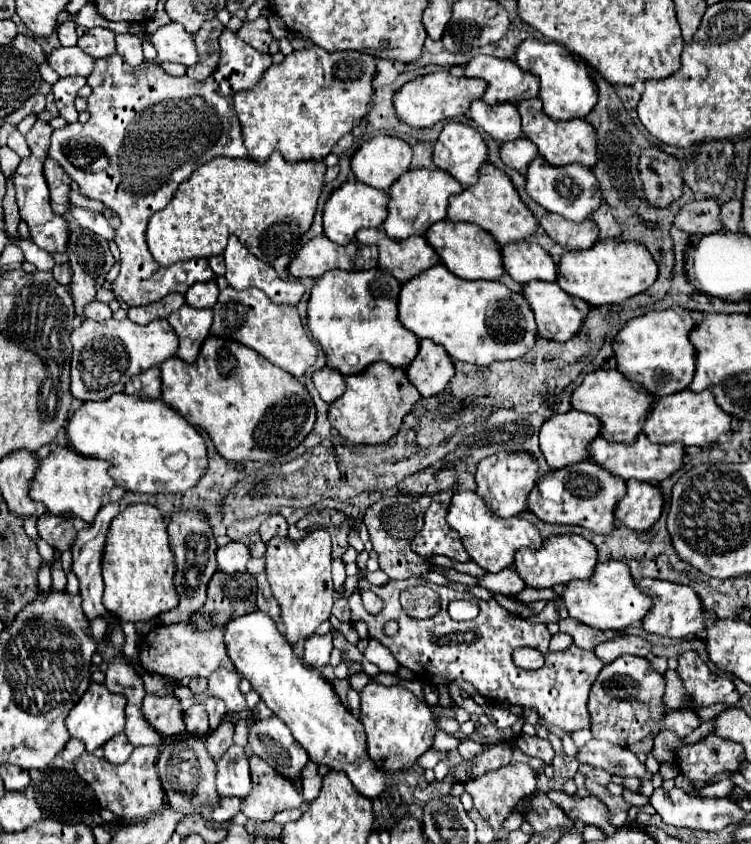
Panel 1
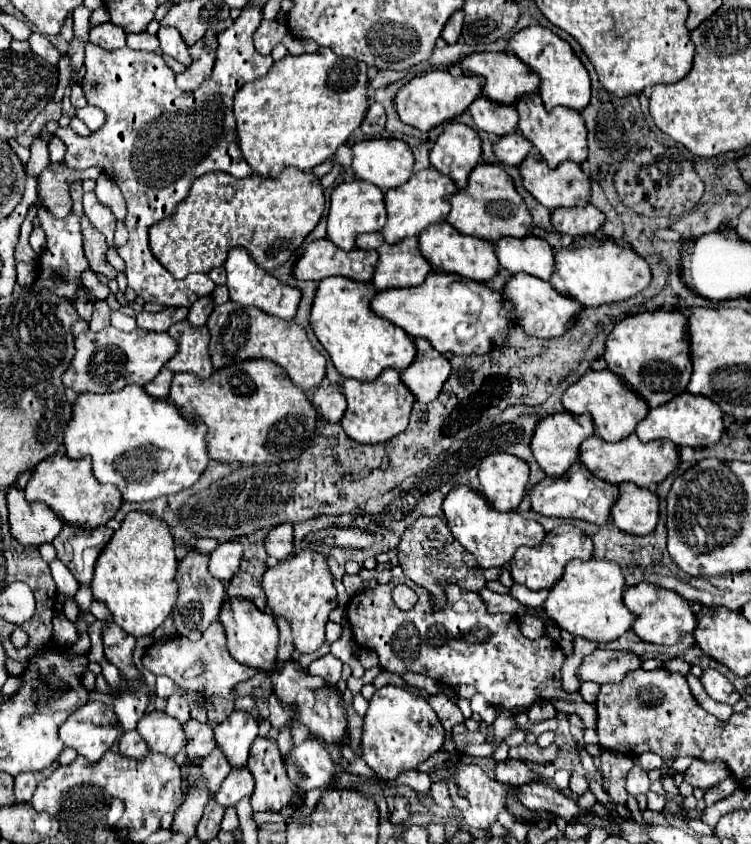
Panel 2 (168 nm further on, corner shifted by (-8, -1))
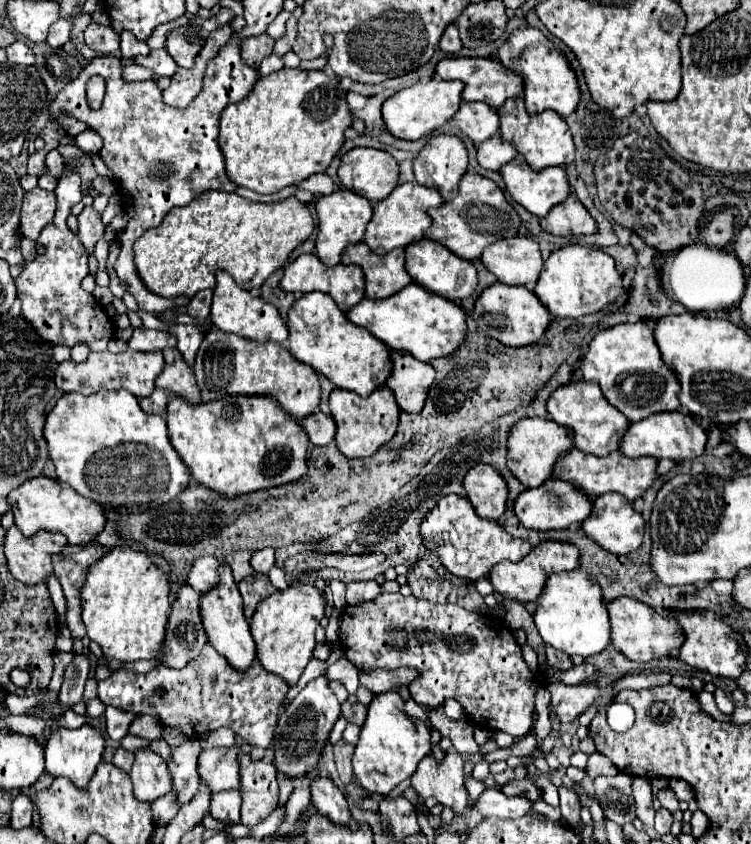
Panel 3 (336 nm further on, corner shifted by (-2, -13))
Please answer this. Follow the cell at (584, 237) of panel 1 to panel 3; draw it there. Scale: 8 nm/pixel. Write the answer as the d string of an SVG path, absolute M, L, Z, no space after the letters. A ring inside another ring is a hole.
M570 194L568 200L554 206L546 218L540 220L540 226L544 232L550 232L554 236L586 236L594 234L598 230L596 220L588 214L588 210L580 204L580 200Z

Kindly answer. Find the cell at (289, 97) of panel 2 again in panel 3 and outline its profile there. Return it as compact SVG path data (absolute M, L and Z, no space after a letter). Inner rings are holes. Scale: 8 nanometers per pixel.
M282 68L274 74L268 74L264 76L260 82L256 82L256 88L240 102L234 102L234 104L228 104L220 116L220 150L226 158L226 172L228 172L228 178L232 182L236 182L238 186L244 186L248 190L254 190L258 194L272 194L272 192L278 192L280 188L284 186L292 186L292 184L300 184L302 180L306 180L308 176L316 174L316 172L326 172L326 168L330 166L332 158L338 154L338 150L342 148L344 144L344 132L352 126L352 112L348 108L348 102L346 102L346 90L340 86L340 78L338 76L328 76L326 72L322 70L300 70L300 68Z

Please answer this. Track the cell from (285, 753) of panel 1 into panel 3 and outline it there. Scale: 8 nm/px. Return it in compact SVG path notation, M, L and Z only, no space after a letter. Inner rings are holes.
M314 778L310 784L310 794L314 808L320 814L328 816L332 822L340 826L350 824L350 810L346 798L342 790L332 782L332 778Z

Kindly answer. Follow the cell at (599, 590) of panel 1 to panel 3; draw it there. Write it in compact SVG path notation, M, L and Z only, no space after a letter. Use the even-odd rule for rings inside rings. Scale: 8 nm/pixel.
M582 568L552 574L546 582L542 598L538 598L534 612L536 628L542 640L566 654L580 654L582 658L600 654L610 644L610 622L606 600L596 578L590 578Z

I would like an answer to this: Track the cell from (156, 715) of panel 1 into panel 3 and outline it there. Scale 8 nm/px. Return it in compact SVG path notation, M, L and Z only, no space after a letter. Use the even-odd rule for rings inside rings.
M150 746L136 750L134 756L136 760L130 770L130 778L134 782L134 794L138 800L152 802L172 790L170 770L162 756L158 756Z

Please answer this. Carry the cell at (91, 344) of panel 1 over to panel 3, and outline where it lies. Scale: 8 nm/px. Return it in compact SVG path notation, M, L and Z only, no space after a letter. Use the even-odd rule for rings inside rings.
M108 350L104 352L90 352L86 362L74 362L74 360L66 360L62 364L58 364L56 370L56 384L58 390L64 392L80 392L84 396L98 392L98 390L128 390L134 396L150 396L154 390L154 380L156 376L162 372L164 366L164 356L160 350L150 352L150 354L142 354L142 352L122 352L122 354L112 354Z

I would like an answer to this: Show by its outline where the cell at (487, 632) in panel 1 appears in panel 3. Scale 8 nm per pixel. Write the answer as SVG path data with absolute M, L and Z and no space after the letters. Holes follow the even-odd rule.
M400 592L380 594L370 602L346 606L342 610L340 646L344 656L358 670L416 668L420 676L410 684L410 694L416 704L428 710L442 706L446 698L454 698L462 704L466 716L484 730L502 730L514 738L524 738L530 730L534 698L544 684L544 676L526 664L512 630L494 616L486 618L484 614L468 612L456 604L432 604L414 596L404 598Z

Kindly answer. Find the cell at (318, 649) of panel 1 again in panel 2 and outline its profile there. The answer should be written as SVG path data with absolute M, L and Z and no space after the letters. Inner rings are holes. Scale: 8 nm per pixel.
M326 654L326 656L314 660L308 666L308 674L324 678L328 686L336 686L338 684L340 672L342 672L342 662L336 656L332 656L332 654Z

